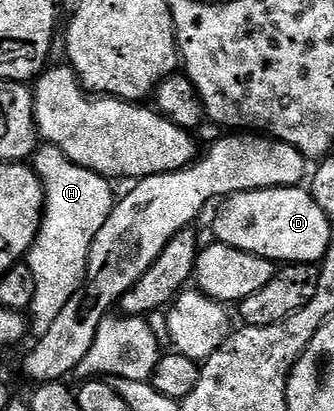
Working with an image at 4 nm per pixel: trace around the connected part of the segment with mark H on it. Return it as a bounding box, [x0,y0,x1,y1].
[25,144,117,338]

